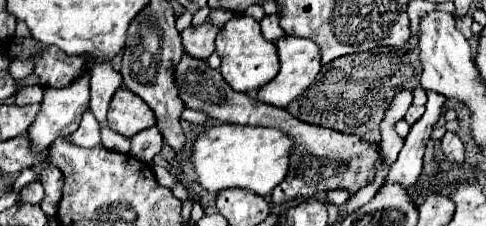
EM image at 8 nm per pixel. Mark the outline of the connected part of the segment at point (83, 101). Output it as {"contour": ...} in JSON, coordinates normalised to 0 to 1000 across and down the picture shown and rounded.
{"contour":[[[177,314],[173,332],[160,341],[160,358],[115,394],[115,385],[95,385],[91,394],[91,438],[86,438],[86,482],[78,500],[78,518],[70,527],[66,562],[58,571],[58,615],[66,624],[66,650],[74,650],[78,668],[95,659],[107,642],[111,615],[128,606],[128,597],[144,597],[160,571],[173,491],[185,465],[185,314]]]}

